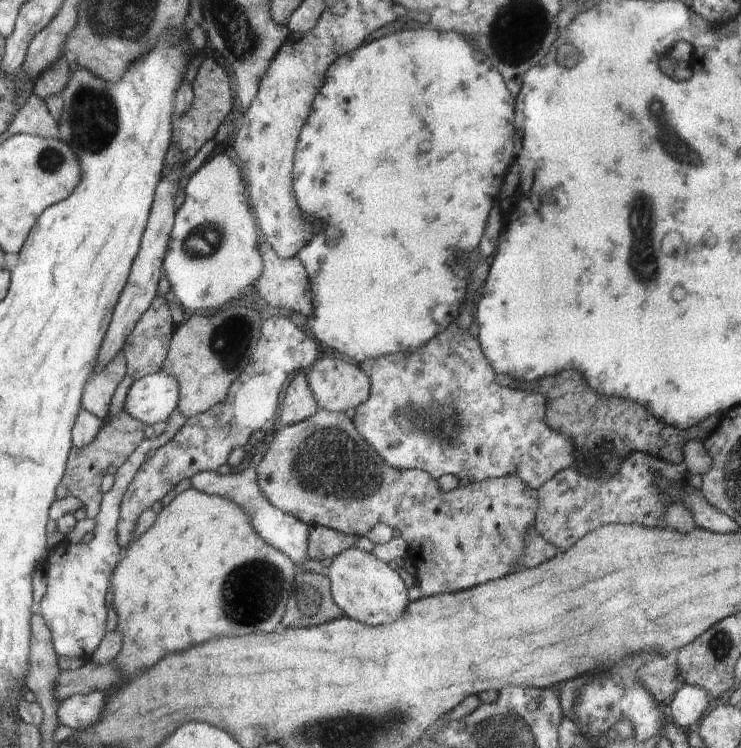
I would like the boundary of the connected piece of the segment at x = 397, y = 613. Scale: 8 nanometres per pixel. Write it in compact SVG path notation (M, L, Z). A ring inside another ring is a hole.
M350 547L340 552L332 565L327 568L334 602L343 610L347 618L366 625L392 625L407 611L408 592L402 578L372 553L358 547Z

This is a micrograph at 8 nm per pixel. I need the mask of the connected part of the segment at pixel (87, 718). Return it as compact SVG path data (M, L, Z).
M99 691L72 696L72 699L64 701L60 708L61 724L71 727L72 730L88 729L100 720L106 709L107 700L108 694Z

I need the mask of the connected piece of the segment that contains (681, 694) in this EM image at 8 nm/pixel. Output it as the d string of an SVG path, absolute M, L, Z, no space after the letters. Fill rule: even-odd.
M684 683L676 692L676 698L672 700L672 704L668 707L668 714L674 724L686 728L702 720L710 699L706 690L697 685Z

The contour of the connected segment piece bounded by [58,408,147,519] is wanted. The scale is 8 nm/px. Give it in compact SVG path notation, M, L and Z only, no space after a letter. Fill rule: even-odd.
M125 408L120 414L114 414L111 418L103 422L95 441L89 443L86 447L73 447L71 460L67 469L67 474L64 476L63 483L60 484L58 500L73 496L78 498L87 511L87 518L96 519L98 509L101 506L100 500L100 482L102 482L102 472L106 472L112 466L123 466L130 457L135 453L136 448L145 440L144 433L147 425L144 422L135 420ZM110 424L112 424L112 438L110 438Z

